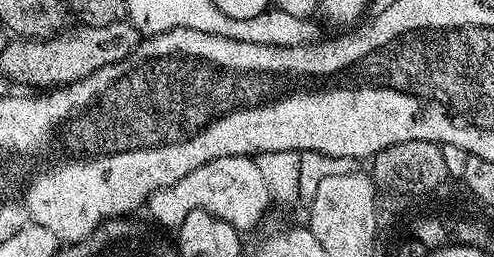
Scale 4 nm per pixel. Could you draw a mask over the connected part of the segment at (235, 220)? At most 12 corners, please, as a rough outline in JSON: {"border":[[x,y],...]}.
{"border":[[223,156],[156,190],[147,211],[179,227],[202,210],[238,232],[264,216],[267,180]]}

